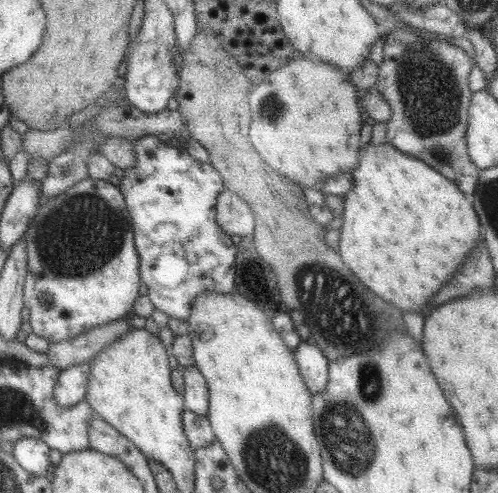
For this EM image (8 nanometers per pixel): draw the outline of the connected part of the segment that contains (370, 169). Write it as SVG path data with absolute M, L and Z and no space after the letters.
M371 142L363 144L360 147L357 166L351 169L349 173L353 176L353 183L351 183L351 188L349 188L347 193L342 196L344 210L341 220L343 222L341 222L341 228L338 229L339 243L336 252L340 255L342 262L346 264L347 268L361 280L361 284L365 284L373 294L377 294L385 302L401 308L403 313L417 312L417 314L421 314L425 318L429 314L427 308L425 308L429 297L433 297L440 290L440 287L447 284L452 275L456 274L457 267L467 259L468 253L475 247L476 241L481 236L479 220L477 220L477 215L473 211L472 204L465 200L461 190L448 178L441 176L437 170L433 170L433 168L421 162L421 160L395 149L387 142L379 145Z

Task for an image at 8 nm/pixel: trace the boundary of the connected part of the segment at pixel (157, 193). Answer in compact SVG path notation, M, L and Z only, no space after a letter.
M143 135L133 140L133 148L135 148L135 165L131 169L125 169L123 177L119 180L118 189L124 196L127 217L130 219L132 225L134 248L138 257L138 274L140 282L147 287L147 297L155 310L164 312L168 317L179 318L185 321L189 317L189 309L193 305L193 299L200 296L201 292L218 292L219 295L225 295L227 292L233 290L233 266L235 266L235 258L237 255L237 246L231 242L232 235L227 234L219 228L215 221L215 204L217 202L217 195L223 190L221 175L215 170L209 162L197 162L186 151L179 151L179 148L172 142L161 142L156 135Z

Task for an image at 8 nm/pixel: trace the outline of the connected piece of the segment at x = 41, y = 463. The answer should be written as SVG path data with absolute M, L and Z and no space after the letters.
M18 438L12 442L12 455L29 474L45 476L49 468L49 446L39 439Z

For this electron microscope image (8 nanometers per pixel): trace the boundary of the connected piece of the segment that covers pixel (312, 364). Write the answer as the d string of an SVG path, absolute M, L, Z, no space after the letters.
M301 341L291 352L307 390L311 394L323 391L327 382L327 361L321 350L315 344Z

